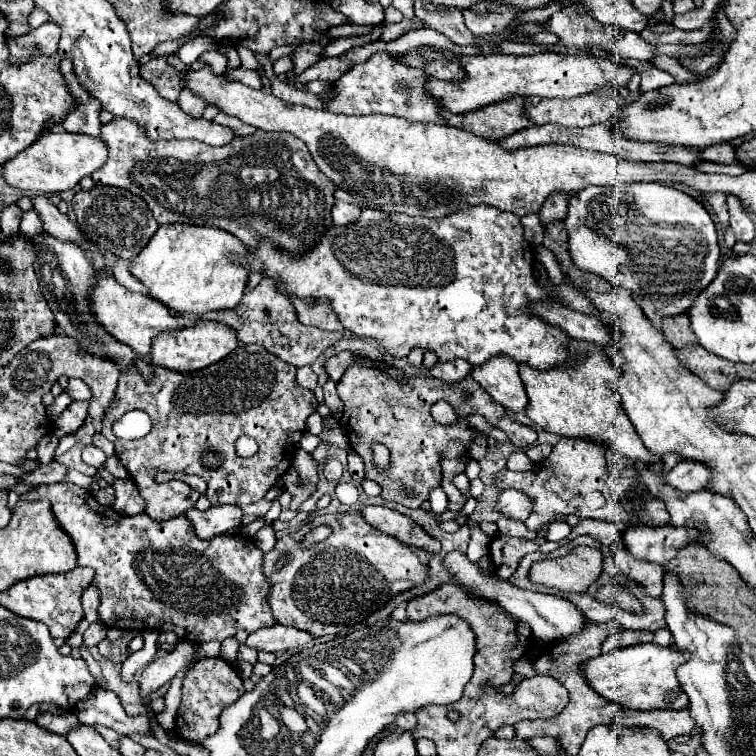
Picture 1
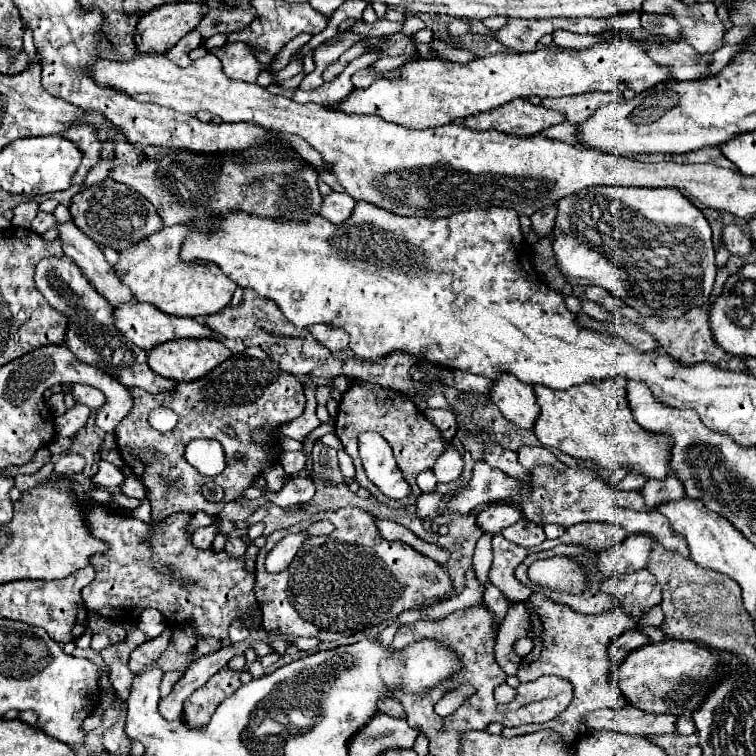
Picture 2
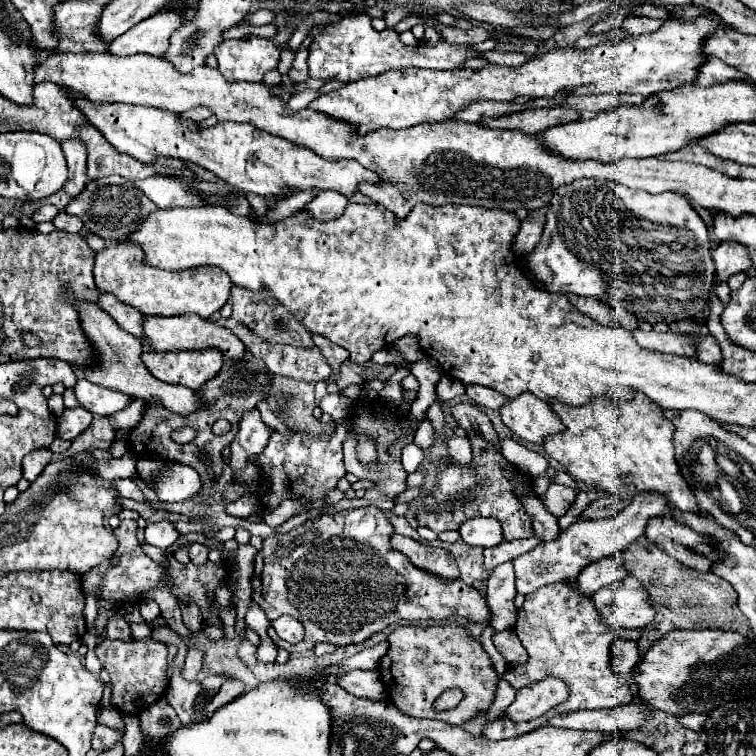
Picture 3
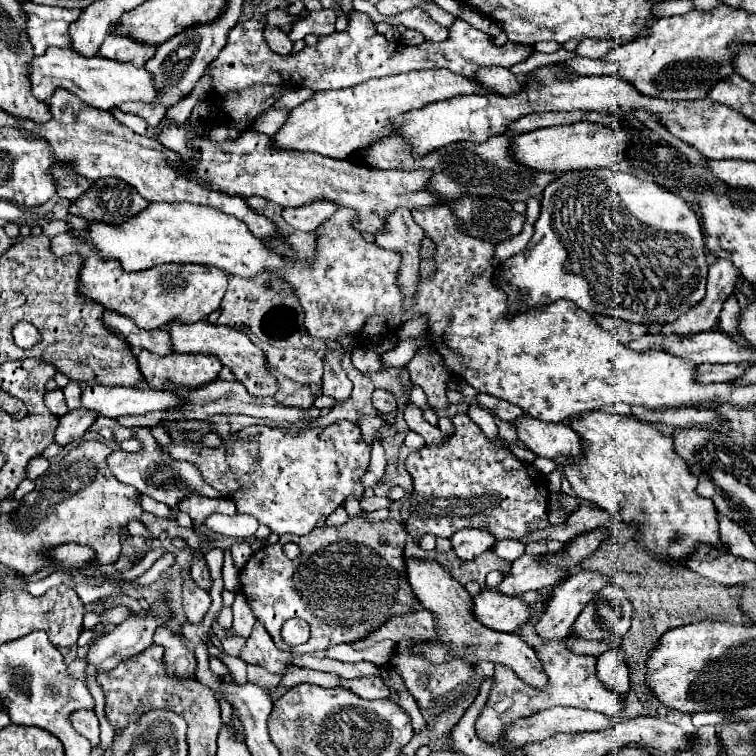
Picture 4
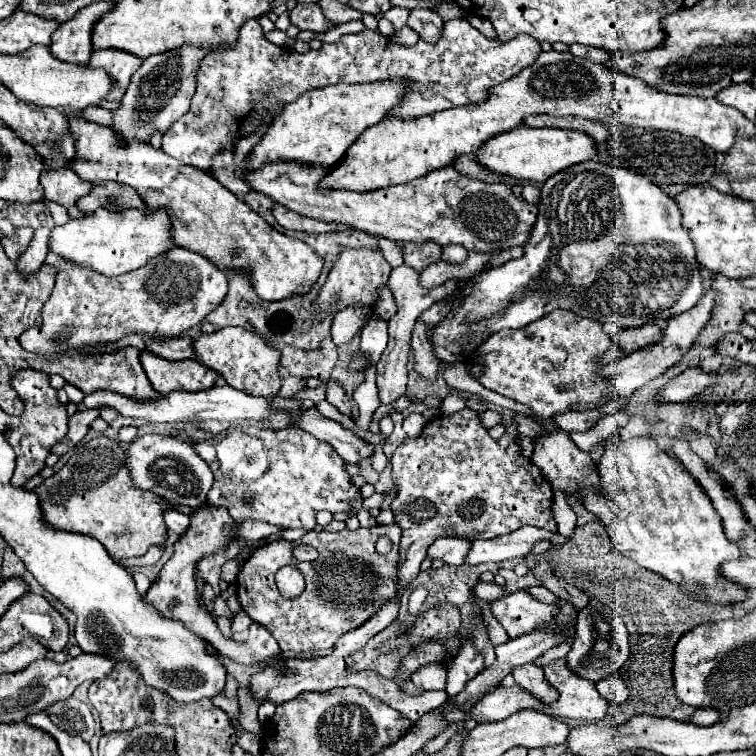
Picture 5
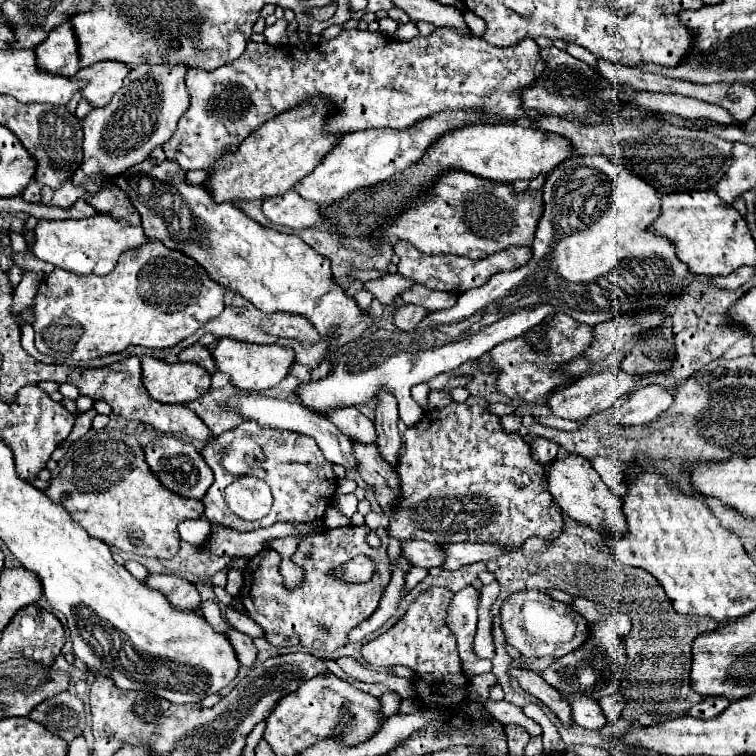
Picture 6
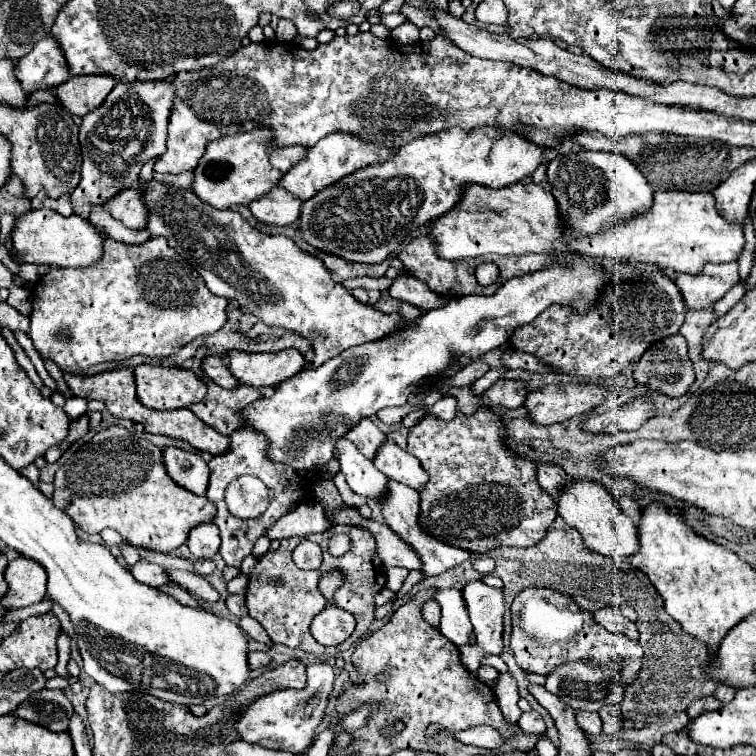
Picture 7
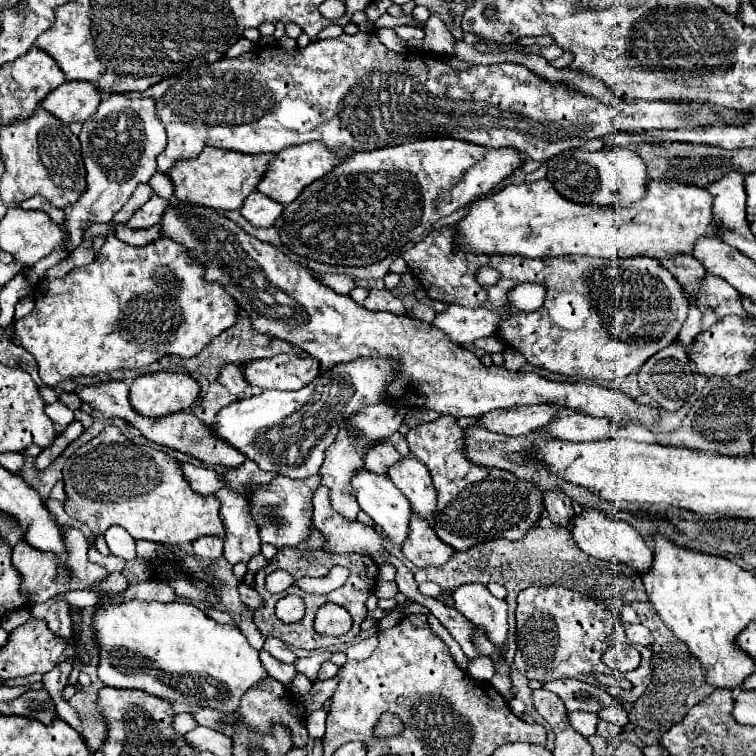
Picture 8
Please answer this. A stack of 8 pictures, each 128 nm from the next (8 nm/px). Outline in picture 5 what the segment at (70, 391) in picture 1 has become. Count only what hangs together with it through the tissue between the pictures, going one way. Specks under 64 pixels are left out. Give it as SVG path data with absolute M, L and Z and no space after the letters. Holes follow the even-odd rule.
M214 386L202 392L170 392L168 396L160 396L158 400L132 400L120 396L118 392L92 392L84 396L82 406L86 408L114 408L120 416L128 418L144 418L148 422L196 422L196 420L266 420L274 430L282 430L290 426L290 418L282 412L270 412L268 400L262 396L250 396L246 392L234 390L232 386Z

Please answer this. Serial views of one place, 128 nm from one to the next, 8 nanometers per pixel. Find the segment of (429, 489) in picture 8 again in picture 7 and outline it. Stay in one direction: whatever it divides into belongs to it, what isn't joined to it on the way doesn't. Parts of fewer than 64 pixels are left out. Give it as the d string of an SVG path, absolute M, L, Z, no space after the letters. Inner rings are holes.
M384 440L384 444L380 444L374 466L388 478L398 480L414 490L422 490L428 482L428 474L422 470L420 462L408 452L404 452L398 444L392 444L392 440Z

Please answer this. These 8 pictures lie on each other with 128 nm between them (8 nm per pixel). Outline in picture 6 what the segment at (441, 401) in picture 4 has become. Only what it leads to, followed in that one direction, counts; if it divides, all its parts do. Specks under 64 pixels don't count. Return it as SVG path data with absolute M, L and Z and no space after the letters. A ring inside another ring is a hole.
M404 304L400 308L394 310L394 322L398 328L406 330L406 332L414 332L416 326L426 318L426 310L420 306L412 306L412 304Z

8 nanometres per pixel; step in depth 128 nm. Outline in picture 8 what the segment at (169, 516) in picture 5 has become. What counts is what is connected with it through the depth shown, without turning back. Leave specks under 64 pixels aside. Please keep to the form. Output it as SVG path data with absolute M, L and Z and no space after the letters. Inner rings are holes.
M200 536L192 542L194 554L198 558L208 558L208 560L216 560L222 556L222 538L220 536Z

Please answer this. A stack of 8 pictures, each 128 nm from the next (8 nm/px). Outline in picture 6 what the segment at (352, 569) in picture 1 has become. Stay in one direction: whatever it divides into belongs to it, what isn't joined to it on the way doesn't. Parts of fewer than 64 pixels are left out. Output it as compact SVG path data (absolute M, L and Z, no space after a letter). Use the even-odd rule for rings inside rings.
M346 526L346 528L330 528L322 534L304 538L298 544L298 550L292 556L292 562L300 564L306 572L306 580L300 588L288 592L282 586L282 578L278 574L280 554L276 550L260 552L250 560L250 566L244 568L244 586L240 592L240 600L244 610L250 614L254 622L258 622L266 634L266 640L276 648L316 648L334 652L336 648L348 644L346 636L350 628L366 620L380 602L380 596L390 580L390 562L388 562L388 530L378 528L376 534L382 538L380 548L370 548L366 542L370 528L368 526ZM364 554L376 562L376 574L372 580L364 584L352 584L340 578L334 578L330 572L340 568L344 562L354 556ZM260 580L260 584L256 584ZM542 590L514 592L500 608L502 630L506 642L524 656L556 656L562 658L576 650L588 638L588 622L574 612L572 606L552 600ZM322 630L322 640L320 640ZM320 640L320 642L318 642Z

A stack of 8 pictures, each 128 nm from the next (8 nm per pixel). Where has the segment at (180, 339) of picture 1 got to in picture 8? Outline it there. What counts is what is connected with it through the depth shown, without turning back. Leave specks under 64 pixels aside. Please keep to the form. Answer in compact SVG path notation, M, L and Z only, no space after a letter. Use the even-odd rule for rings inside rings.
M140 374L130 386L130 402L142 416L166 416L188 410L197 401L199 383L190 374Z

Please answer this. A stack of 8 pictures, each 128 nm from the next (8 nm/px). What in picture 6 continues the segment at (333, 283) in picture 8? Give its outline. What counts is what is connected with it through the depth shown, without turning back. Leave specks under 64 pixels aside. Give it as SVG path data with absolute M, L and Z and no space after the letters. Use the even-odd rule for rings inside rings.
M386 274L384 278L366 282L366 290L374 294L374 298L378 298L386 308L394 308L396 306L396 298L400 298L404 294L404 290L412 288L416 282L402 278L400 274Z

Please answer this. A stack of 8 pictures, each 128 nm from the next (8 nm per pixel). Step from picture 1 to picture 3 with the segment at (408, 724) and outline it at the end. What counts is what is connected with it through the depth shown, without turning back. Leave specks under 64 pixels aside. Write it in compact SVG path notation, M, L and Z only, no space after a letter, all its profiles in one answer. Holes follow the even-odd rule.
M352 670L352 672L344 674L338 680L338 684L346 692L350 692L350 694L354 694L358 698L368 698L372 702L388 700L378 670Z

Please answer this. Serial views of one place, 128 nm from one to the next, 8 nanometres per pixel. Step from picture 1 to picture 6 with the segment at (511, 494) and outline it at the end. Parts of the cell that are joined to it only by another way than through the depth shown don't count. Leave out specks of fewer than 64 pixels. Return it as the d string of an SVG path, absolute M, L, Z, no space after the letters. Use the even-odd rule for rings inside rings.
M414 540L402 544L402 554L410 560L412 566L440 566L444 564L444 550L440 544L428 544L424 540Z

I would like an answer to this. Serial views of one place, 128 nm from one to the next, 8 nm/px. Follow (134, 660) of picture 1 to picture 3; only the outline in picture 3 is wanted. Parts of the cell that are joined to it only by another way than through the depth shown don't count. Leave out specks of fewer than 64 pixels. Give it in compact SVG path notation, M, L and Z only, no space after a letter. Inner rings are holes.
M142 600L140 602L140 614L142 614L144 622L154 622L160 616L160 608L154 600Z

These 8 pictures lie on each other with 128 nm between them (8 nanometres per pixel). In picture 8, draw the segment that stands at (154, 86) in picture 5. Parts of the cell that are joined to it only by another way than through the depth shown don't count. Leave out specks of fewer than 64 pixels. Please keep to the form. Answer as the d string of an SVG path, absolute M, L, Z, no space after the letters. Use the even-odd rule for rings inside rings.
M112 94L102 100L96 114L84 122L80 132L82 158L86 166L86 190L76 204L66 210L66 228L70 232L70 244L66 250L52 252L40 264L26 270L26 278L36 284L44 272L68 256L80 244L82 232L96 222L110 222L112 216L128 202L140 182L148 182L156 172L156 156L166 148L166 130L156 116L156 102L152 98L126 98L124 94Z

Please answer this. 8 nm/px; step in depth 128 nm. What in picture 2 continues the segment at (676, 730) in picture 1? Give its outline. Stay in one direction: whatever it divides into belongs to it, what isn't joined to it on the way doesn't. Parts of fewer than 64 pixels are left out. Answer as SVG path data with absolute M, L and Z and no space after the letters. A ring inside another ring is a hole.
M634 706L596 710L586 716L586 726L590 730L612 730L620 734L638 734L638 736L674 734L676 722L678 716L648 714Z

